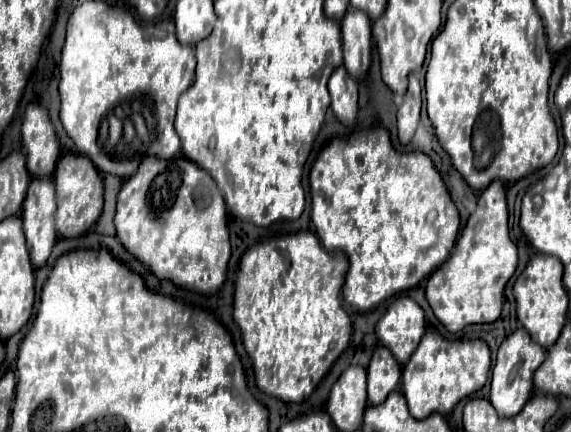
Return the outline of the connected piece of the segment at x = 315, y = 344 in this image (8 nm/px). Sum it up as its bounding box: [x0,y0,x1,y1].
[233,231,351,403]

